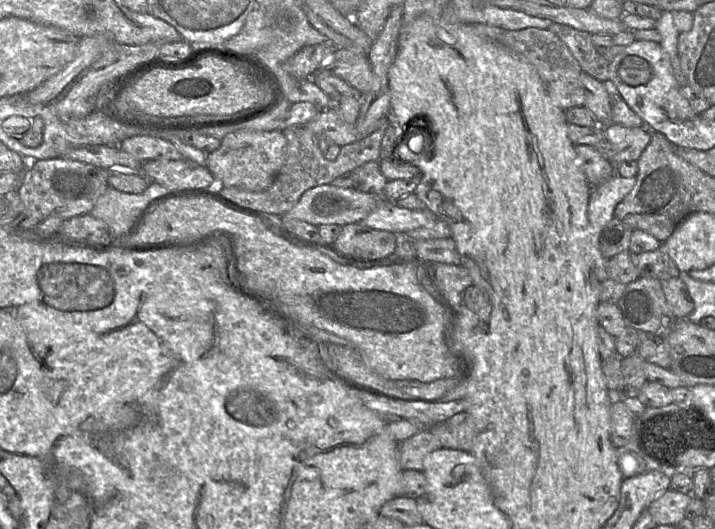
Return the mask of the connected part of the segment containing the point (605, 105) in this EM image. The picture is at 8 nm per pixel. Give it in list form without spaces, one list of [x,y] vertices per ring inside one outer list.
[[[587,73],[581,75],[585,92],[585,107],[596,117],[600,126],[611,123],[611,103],[605,85]]]

